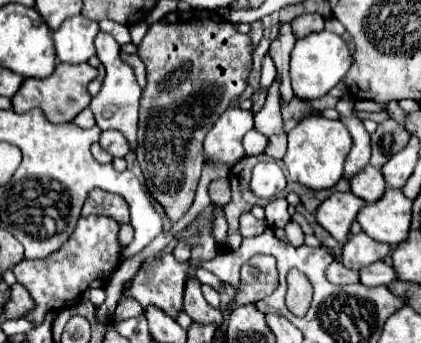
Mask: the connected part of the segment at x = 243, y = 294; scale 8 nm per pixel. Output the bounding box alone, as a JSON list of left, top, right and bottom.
[225,256,277,314]

